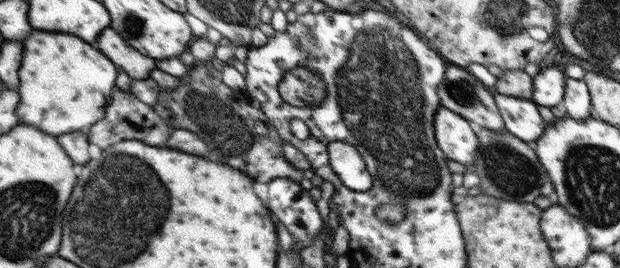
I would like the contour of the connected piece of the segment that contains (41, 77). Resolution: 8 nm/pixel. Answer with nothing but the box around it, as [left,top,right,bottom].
[17,30,118,136]

